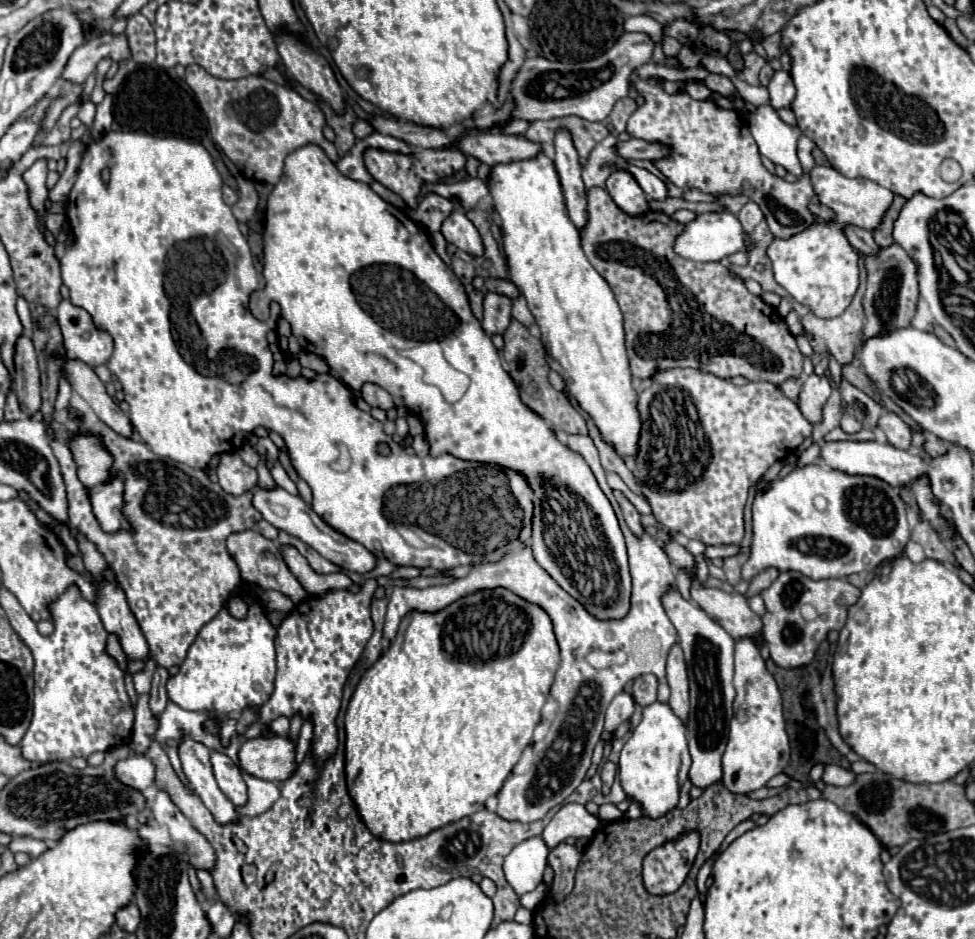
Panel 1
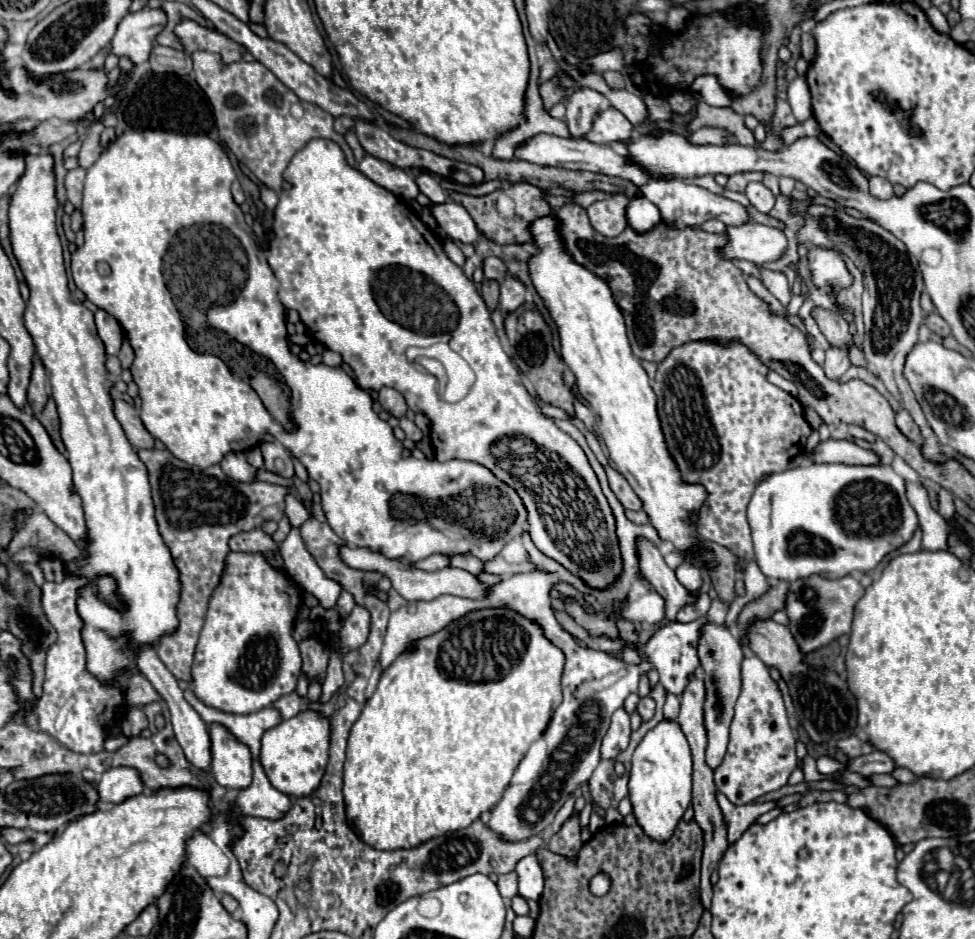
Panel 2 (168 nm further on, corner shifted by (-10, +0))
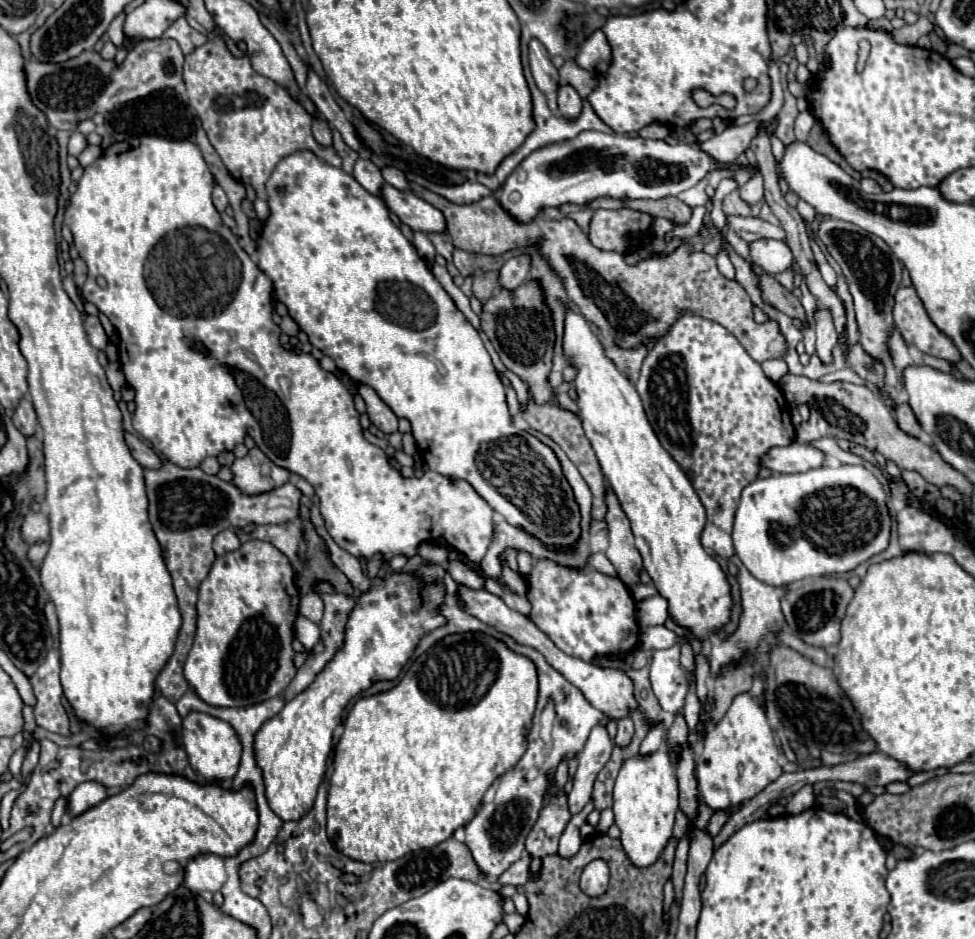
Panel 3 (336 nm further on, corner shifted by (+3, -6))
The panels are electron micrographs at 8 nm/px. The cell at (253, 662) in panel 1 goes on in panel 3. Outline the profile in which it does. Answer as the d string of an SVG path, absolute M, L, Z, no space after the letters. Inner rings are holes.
M247 540L237 550L219 556L199 586L197 632L185 662L185 678L199 698L211 706L253 706L281 694L297 674L293 664L293 624L299 612L295 566L271 542Z

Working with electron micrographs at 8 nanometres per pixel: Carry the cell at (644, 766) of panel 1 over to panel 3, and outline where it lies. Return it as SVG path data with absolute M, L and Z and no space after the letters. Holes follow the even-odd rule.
M665 750L655 752L651 756L633 756L623 762L613 788L613 812L615 824L621 830L619 840L633 866L647 868L661 856L663 848L667 846L673 834L677 808L679 808L677 776L671 758Z

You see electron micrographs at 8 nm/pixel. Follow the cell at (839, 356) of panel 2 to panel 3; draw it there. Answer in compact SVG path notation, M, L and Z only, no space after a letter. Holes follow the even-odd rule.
M817 308L815 312L815 334L817 334L817 354L823 362L831 362L831 348L837 344L837 332L831 312Z

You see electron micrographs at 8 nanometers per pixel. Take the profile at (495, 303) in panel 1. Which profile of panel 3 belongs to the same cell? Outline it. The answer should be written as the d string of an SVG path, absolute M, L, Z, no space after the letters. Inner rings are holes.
M521 254L521 256L507 260L501 268L499 286L507 288L507 290L515 290L517 286L521 286L527 280L529 268L531 268L531 258L527 254Z

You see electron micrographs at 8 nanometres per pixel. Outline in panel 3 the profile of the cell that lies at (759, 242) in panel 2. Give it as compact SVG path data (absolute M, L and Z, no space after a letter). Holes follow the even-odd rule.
M759 240L751 244L749 260L769 274L779 274L791 268L793 264L793 254L785 242L775 242L775 240Z

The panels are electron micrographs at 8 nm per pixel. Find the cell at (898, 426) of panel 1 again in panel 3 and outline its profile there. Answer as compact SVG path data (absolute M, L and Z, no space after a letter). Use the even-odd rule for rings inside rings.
M909 404L897 406L895 418L897 418L897 424L899 424L899 428L901 428L903 432L907 432L907 434L911 434L911 436L919 436L919 434L921 434L923 428L919 426L919 422L917 422L917 418L915 418L915 414L913 414L913 410L911 410Z

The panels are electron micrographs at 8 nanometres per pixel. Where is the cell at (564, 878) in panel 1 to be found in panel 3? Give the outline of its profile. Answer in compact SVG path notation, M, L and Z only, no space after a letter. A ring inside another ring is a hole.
M565 790L549 792L547 802L539 812L539 818L525 840L525 850L531 856L549 856L557 854L557 842L565 832L571 814L567 810Z

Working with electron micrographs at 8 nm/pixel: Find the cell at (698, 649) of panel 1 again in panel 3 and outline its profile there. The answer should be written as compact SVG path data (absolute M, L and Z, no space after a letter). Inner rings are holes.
M607 488L605 492L605 504L607 504L605 520L609 528L609 548L605 556L611 560L611 564L617 570L617 576L625 584L635 584L639 572L643 570L643 562L641 562L641 554L635 550L629 520L621 510L619 498L611 488Z

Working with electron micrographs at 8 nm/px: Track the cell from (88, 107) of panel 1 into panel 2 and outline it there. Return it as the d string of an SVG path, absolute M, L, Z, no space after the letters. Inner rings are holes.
M96 122L94 126L90 126L90 132L82 140L82 148L78 152L78 166L80 168L90 168L98 160L98 156L102 154L102 148L98 144L98 136L102 130L104 130L102 122Z

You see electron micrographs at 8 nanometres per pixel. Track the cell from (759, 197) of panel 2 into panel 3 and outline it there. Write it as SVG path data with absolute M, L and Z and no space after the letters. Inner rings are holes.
M747 150L745 152L747 154L747 158L749 158L749 166L751 166L751 178L749 178L749 182L745 184L745 186L741 186L739 188L739 192L741 192L741 198L747 202L747 204L757 204L759 200L763 200L763 178L761 178L761 174L759 174L759 170L757 170L757 162L755 162L755 156L753 156L753 152L751 150Z

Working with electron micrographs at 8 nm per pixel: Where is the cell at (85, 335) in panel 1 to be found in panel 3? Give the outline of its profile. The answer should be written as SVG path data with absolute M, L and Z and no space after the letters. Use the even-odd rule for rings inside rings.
M87 316L85 318L85 332L89 336L89 342L97 348L97 350L105 350L107 346L107 334L99 322L97 316Z

